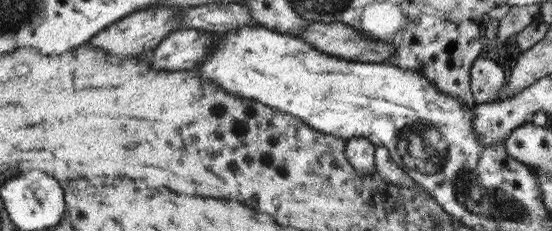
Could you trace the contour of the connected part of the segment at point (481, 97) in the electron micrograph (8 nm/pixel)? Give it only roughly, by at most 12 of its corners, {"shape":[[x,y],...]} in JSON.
{"shape":[[476,58],[469,71],[475,105],[493,103],[504,85],[496,60]]}

